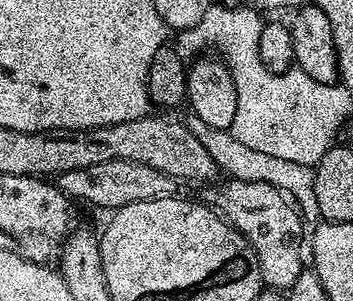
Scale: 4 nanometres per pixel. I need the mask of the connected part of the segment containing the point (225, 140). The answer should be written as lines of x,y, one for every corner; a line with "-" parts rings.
196,119
190,121
189,127
193,134
199,136
201,146
205,146
205,150
209,150
209,158
213,158
216,169
224,177
241,182
263,182
273,186
282,196
287,197
295,211
308,225
315,226
320,223
321,217
317,210
317,190
313,190
315,173
308,165
301,162
288,162
285,158
276,158
274,154
252,150
242,142
237,142
237,138
231,131
206,128
202,122

